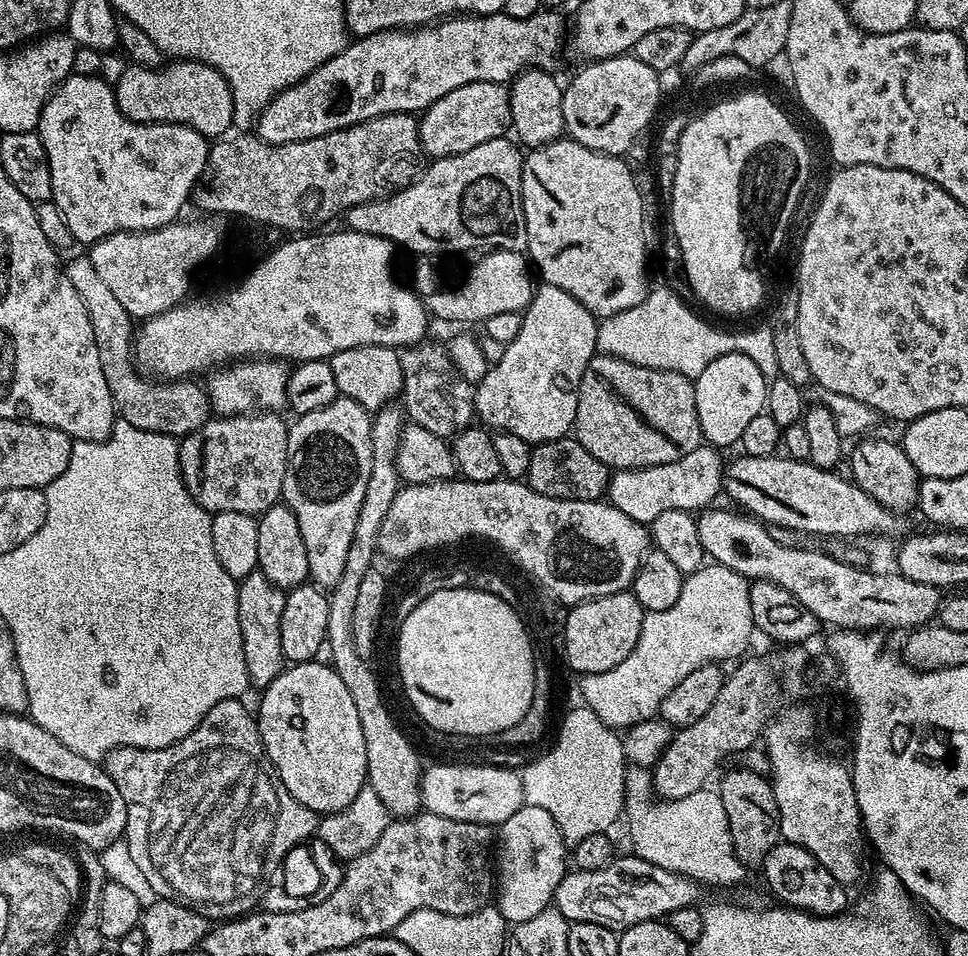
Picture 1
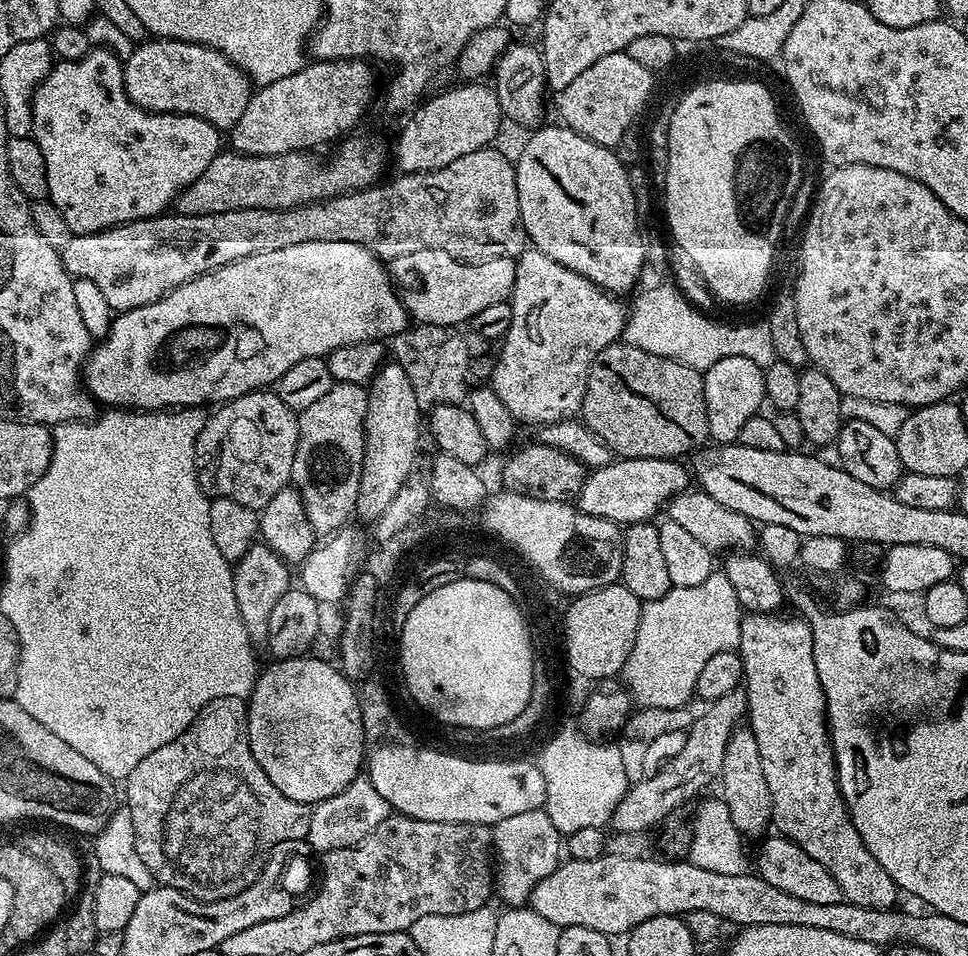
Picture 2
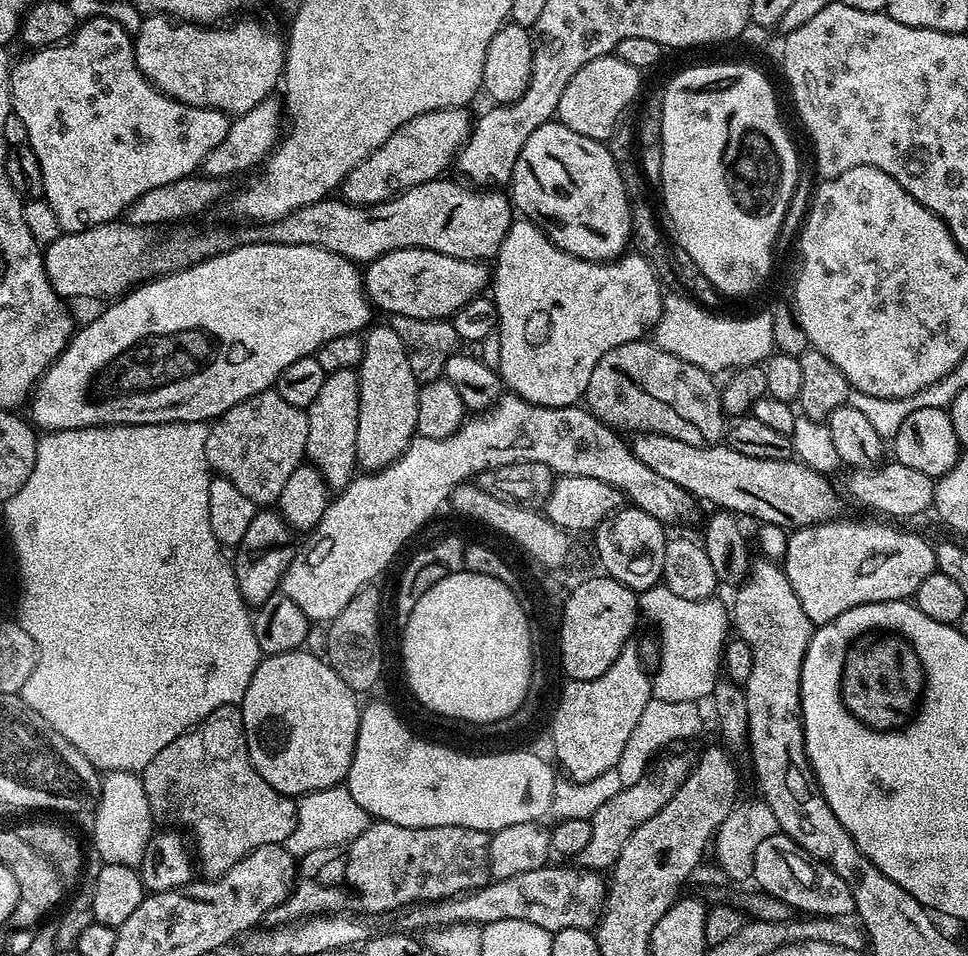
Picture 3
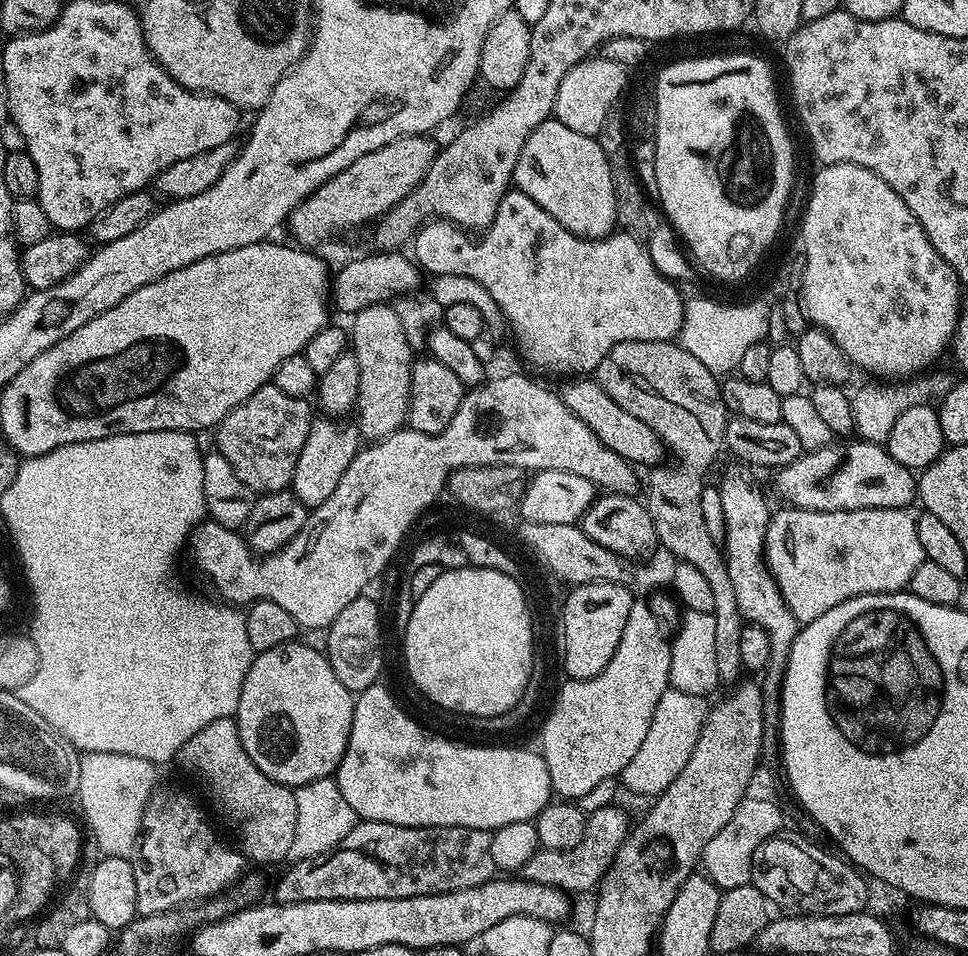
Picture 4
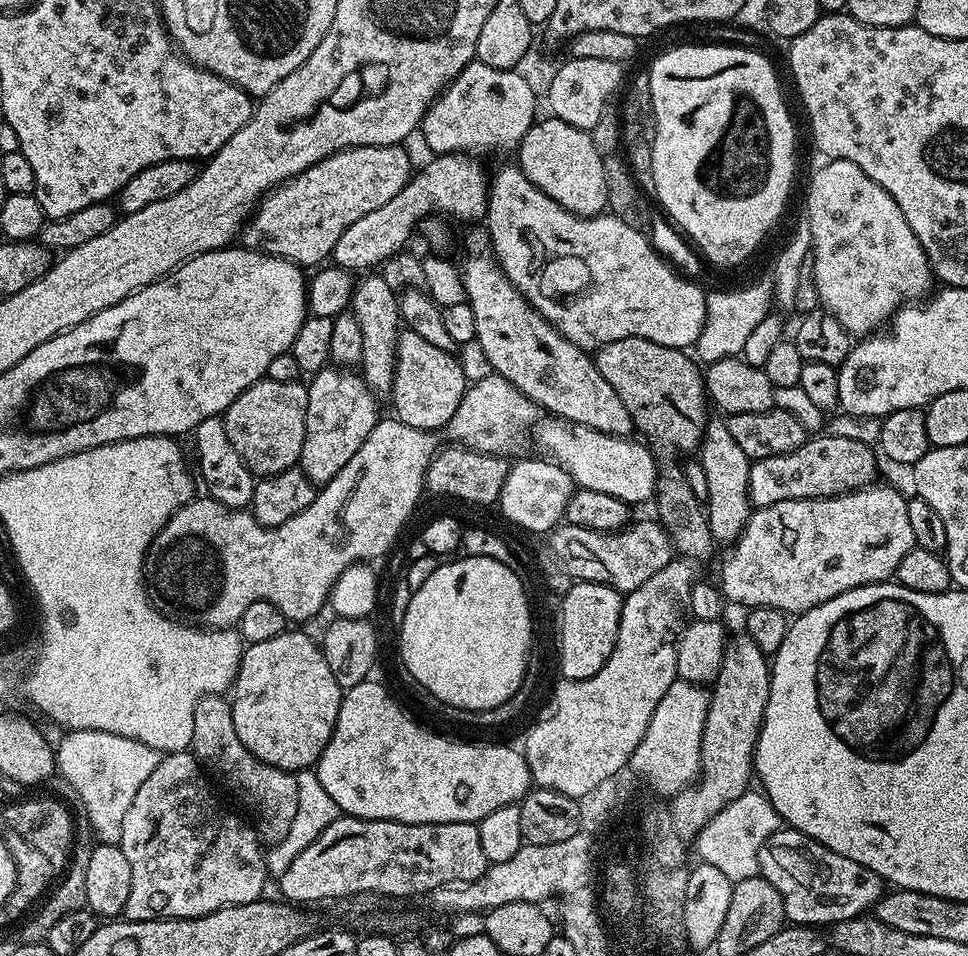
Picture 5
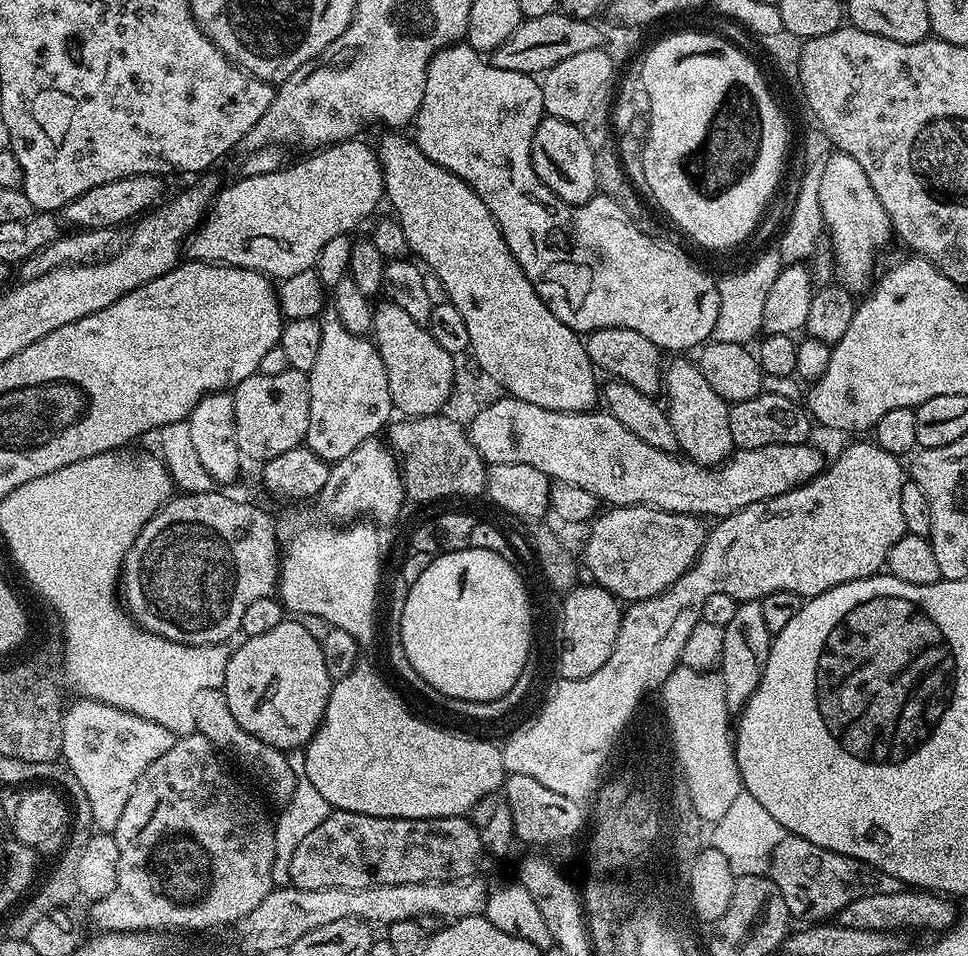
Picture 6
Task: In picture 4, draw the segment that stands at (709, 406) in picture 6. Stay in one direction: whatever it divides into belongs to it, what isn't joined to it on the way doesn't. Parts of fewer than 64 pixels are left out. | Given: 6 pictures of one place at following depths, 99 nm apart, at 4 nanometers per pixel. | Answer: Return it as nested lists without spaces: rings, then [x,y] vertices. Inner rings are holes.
[[[732,462],[725,470],[724,477],[718,480],[722,511],[725,514],[722,553],[730,574],[730,586],[734,586],[734,598],[738,602],[740,615],[747,623],[768,632],[772,657],[763,677],[765,680],[762,680],[762,689],[765,697],[772,698],[780,691],[784,666],[788,662],[792,644],[796,641],[798,621],[794,618],[790,606],[786,606],[764,560],[764,535],[768,529],[770,507],[768,508],[767,502],[764,501],[759,486],[752,481],[751,474],[753,475],[745,465]]]

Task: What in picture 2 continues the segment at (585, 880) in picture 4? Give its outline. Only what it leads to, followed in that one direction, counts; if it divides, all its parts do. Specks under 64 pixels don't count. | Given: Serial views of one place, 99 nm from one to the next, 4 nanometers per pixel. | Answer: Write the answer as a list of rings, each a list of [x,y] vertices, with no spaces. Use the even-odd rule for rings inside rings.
[[[743,687],[735,688],[730,690],[730,694],[722,694],[722,698],[711,701],[705,708],[708,709],[701,716],[697,715],[687,728],[680,749],[653,776],[651,773],[629,787],[613,812],[610,828],[616,832],[644,832],[655,824],[663,825],[675,808],[682,807],[687,800],[695,801],[701,795],[699,792],[719,777],[726,742],[730,742],[730,734],[741,727],[748,715],[748,693]]]

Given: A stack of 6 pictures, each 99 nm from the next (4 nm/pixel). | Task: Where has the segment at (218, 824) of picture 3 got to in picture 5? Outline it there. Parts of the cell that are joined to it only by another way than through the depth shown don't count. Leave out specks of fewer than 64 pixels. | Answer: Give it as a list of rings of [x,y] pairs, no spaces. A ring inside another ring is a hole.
[[[223,695],[204,696],[198,702],[194,712],[191,751],[213,777],[220,776],[226,787],[240,791],[245,806],[252,811],[251,819],[261,841],[275,846],[286,838],[290,825],[294,823],[294,813],[298,810],[298,782],[293,773],[262,762],[262,758],[250,754],[250,750],[242,746],[242,738],[238,738],[238,730],[234,730],[232,705],[224,699]]]

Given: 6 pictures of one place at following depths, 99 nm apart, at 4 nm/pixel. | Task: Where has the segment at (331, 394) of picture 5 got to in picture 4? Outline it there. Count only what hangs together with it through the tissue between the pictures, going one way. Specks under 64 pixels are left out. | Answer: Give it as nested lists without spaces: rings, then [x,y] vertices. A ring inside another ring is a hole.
[[[340,418],[313,419],[310,434],[306,434],[306,442],[302,446],[302,454],[298,454],[298,466],[294,466],[290,490],[310,510],[322,506],[322,502],[326,502],[326,498],[338,490],[338,482],[342,482],[342,474],[346,474],[346,466],[350,466],[362,447],[359,427],[355,423],[344,422]]]

